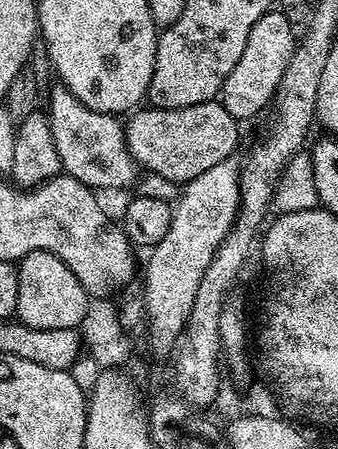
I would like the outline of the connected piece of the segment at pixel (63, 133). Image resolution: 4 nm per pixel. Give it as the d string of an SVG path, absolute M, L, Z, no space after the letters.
M62 84L52 85L50 92L51 107L46 108L45 114L51 124L53 144L57 144L60 167L96 191L133 185L137 167L127 151L124 123L116 115L101 114L83 106Z

